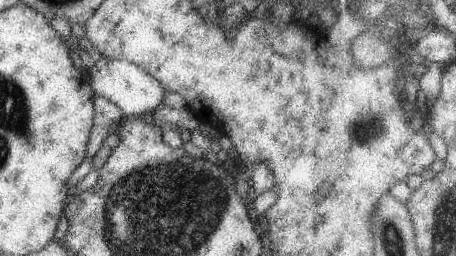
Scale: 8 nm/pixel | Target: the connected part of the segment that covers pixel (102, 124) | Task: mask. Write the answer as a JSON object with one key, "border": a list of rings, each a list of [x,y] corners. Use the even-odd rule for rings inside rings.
{"border":[[[96,96],[93,100],[95,115],[93,118],[93,125],[90,135],[90,140],[88,141],[88,148],[86,153],[86,158],[93,158],[100,150],[104,140],[108,136],[108,129],[113,121],[120,123],[123,119],[123,112],[110,100],[101,96]]]}

